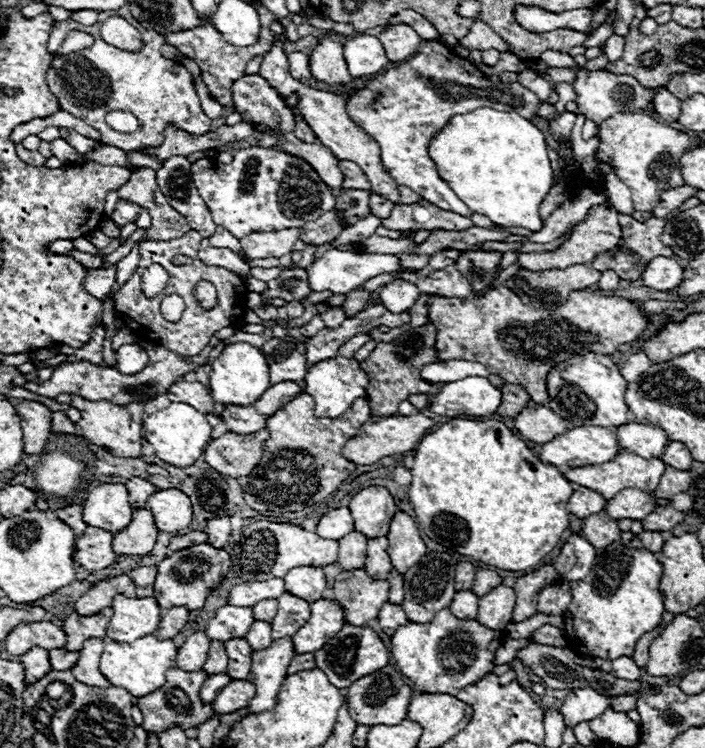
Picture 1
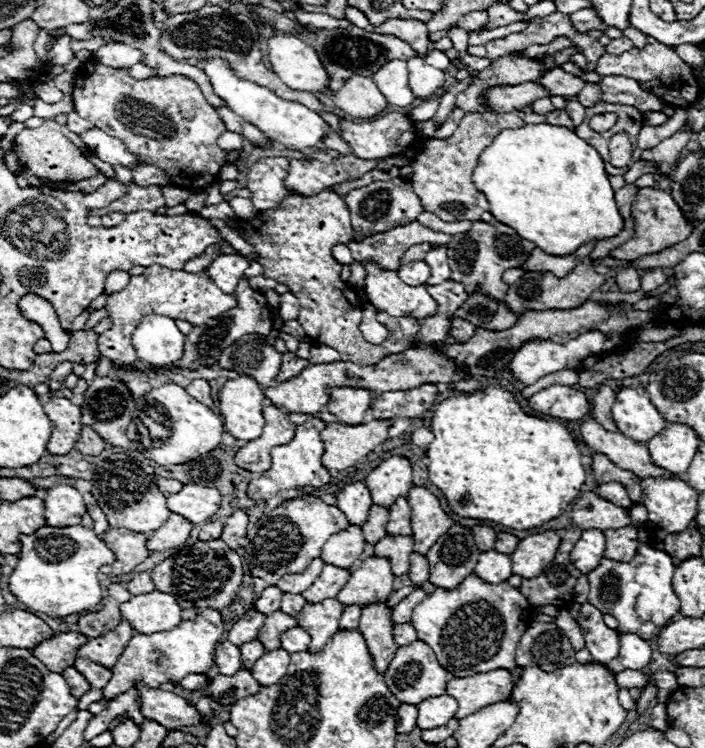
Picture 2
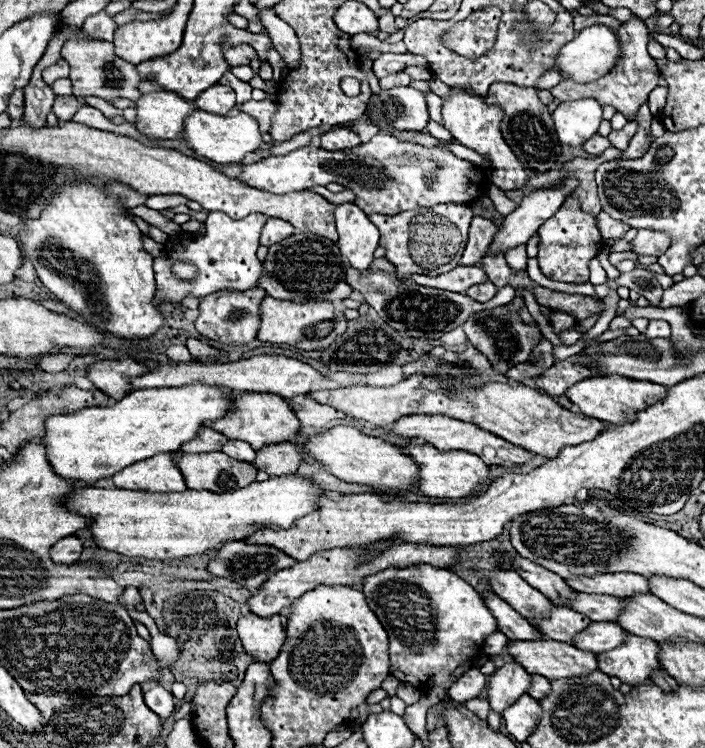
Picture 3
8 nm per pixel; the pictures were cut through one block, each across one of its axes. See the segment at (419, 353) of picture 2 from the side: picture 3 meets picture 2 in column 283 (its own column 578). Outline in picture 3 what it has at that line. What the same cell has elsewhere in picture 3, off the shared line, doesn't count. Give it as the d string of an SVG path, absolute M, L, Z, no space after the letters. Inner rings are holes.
M592 376L592 378L580 380L576 386L570 386L566 390L566 396L588 418L592 416L592 418L598 418L608 424L624 424L624 422L634 422L636 414L642 412L646 406L652 406L652 402L664 400L666 388L660 384L628 380L628 378L620 378L620 376Z

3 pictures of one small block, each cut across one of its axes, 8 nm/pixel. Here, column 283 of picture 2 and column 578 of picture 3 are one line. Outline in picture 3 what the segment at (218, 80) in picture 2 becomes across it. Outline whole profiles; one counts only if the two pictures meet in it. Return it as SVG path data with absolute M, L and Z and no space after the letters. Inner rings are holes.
M594 98L568 100L558 104L552 118L560 142L580 146L598 132L602 122L602 106Z

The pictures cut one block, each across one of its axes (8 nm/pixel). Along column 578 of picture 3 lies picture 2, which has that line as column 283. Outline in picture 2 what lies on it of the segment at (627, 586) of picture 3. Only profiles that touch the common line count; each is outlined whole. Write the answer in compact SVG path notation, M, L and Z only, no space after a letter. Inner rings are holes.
M314 558L308 566L308 570L304 570L304 574L288 574L288 578L280 578L280 582L276 582L276 586L282 592L290 592L290 594L300 594L304 592L310 584L316 582L316 578L320 576L324 568L324 562L320 558Z

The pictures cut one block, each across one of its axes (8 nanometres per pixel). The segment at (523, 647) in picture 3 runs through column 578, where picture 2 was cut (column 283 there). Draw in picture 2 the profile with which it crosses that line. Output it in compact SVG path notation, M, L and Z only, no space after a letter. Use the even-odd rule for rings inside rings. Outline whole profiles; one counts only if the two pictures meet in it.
M280 648L274 652L266 652L262 658L258 658L250 672L260 686L272 686L286 674L288 664L290 664L290 654Z

